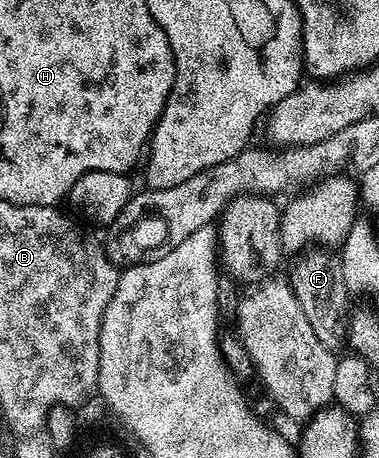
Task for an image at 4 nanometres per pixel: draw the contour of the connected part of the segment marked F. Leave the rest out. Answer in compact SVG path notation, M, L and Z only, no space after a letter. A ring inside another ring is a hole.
M313 249L302 254L291 271L289 284L314 330L315 337L332 352L345 347L348 334L348 321L351 317L349 298L351 292L346 287L340 254L323 249Z

